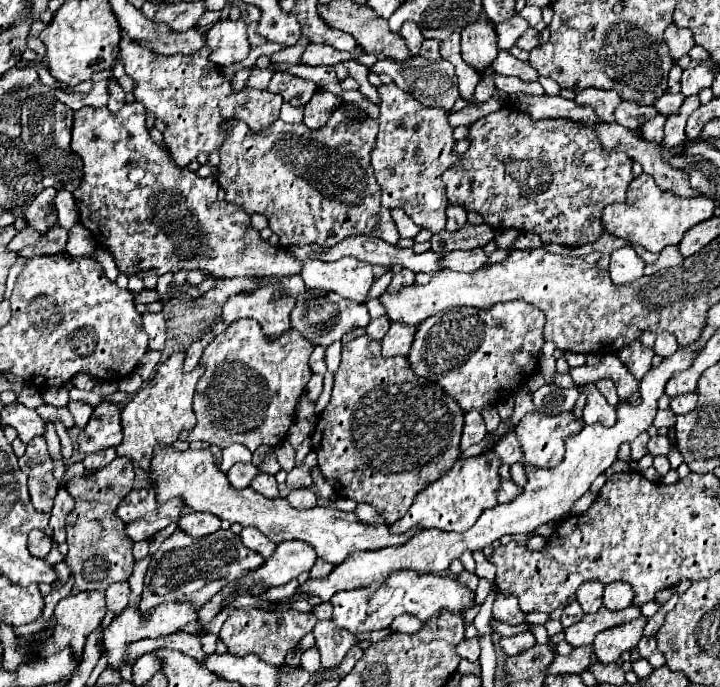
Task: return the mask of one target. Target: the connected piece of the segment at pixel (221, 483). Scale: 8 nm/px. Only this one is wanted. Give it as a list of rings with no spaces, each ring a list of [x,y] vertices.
[[[166,446],[156,448],[152,458],[150,482],[156,488],[160,504],[172,498],[184,498],[184,502],[192,510],[210,512],[220,520],[240,522],[242,526],[256,526],[264,536],[268,536],[276,544],[284,540],[302,540],[316,550],[318,558],[334,566],[342,564],[350,554],[354,554],[354,550],[366,552],[366,550],[380,550],[386,546],[400,546],[422,530],[420,526],[414,526],[414,530],[396,536],[390,534],[388,526],[384,524],[364,524],[356,520],[354,512],[340,512],[330,504],[318,504],[308,510],[296,510],[284,498],[266,498],[254,492],[252,488],[236,490],[230,486],[224,472],[214,466],[210,450],[176,452],[174,448],[166,448]]]

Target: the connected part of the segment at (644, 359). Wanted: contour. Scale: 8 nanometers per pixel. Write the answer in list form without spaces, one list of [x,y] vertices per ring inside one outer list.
[[[632,342],[618,352],[620,362],[630,370],[630,374],[634,374],[636,380],[640,380],[650,370],[652,356],[654,356],[654,350],[644,348],[640,342]]]

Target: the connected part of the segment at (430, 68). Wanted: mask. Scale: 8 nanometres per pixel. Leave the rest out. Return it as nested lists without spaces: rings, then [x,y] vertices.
[[[414,56],[408,62],[396,62],[396,60],[378,60],[374,66],[370,66],[372,72],[380,74],[388,74],[394,84],[398,84],[402,90],[406,90],[410,96],[414,96],[418,102],[422,102],[424,106],[434,106],[434,108],[444,108],[450,110],[456,102],[456,98],[460,98],[458,92],[458,82],[456,82],[456,75],[454,66],[447,60],[426,60],[422,56]]]

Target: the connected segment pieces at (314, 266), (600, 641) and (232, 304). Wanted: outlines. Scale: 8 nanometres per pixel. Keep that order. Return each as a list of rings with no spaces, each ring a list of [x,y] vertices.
[[[318,258],[306,260],[300,278],[310,290],[330,290],[356,302],[364,300],[374,282],[370,264],[358,258],[342,258],[336,262],[322,262]]]
[[[638,618],[634,622],[614,626],[610,630],[602,630],[602,634],[596,634],[592,646],[594,654],[602,664],[618,662],[622,652],[632,650],[636,642],[642,638],[642,628],[646,624],[646,618]]]
[[[272,286],[262,288],[256,294],[234,294],[222,308],[222,322],[230,326],[240,318],[254,318],[264,336],[274,340],[292,330],[290,312],[294,304],[294,298],[274,298]]]

